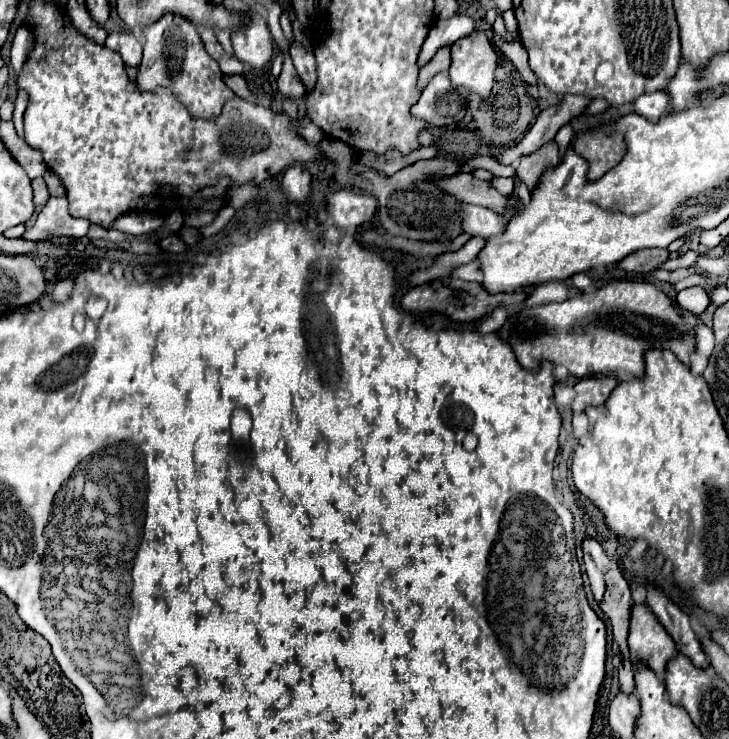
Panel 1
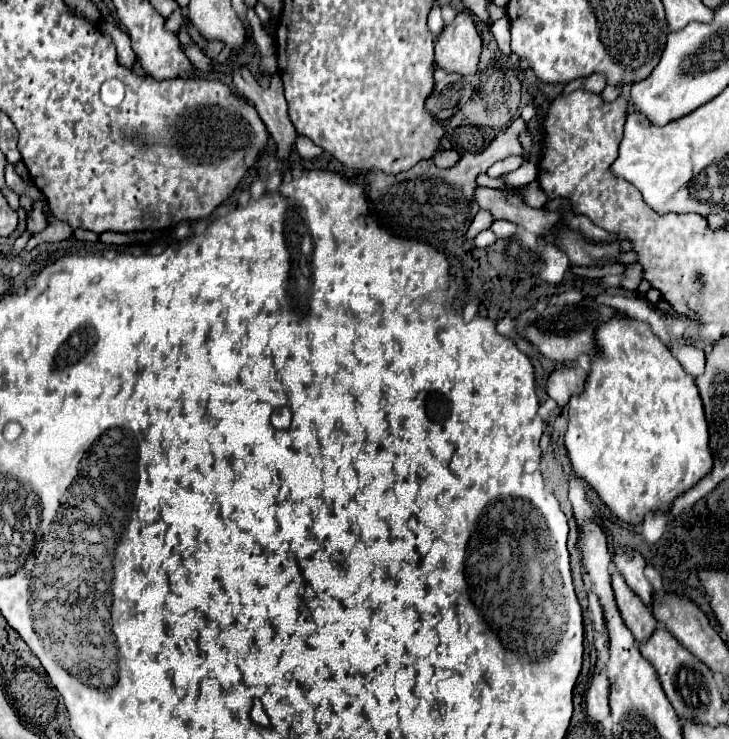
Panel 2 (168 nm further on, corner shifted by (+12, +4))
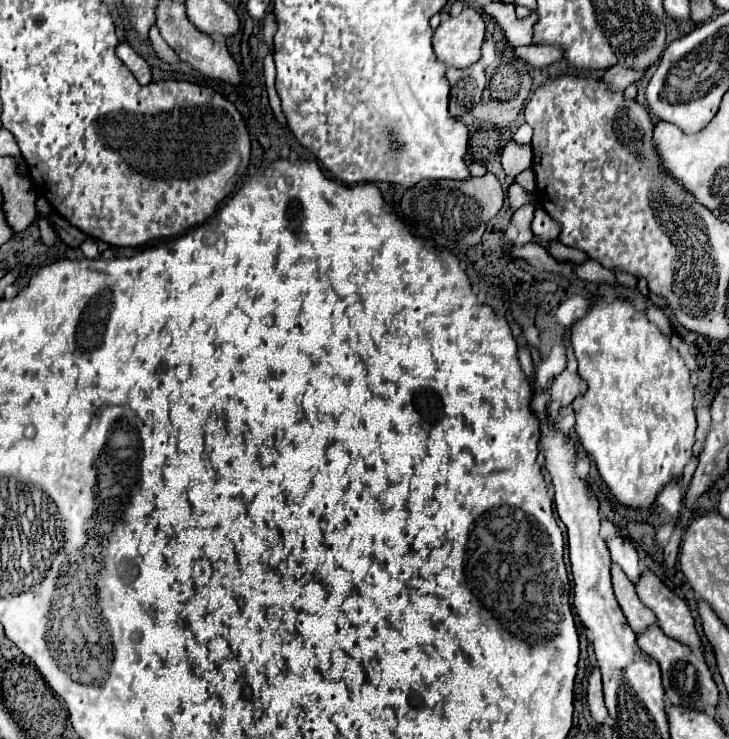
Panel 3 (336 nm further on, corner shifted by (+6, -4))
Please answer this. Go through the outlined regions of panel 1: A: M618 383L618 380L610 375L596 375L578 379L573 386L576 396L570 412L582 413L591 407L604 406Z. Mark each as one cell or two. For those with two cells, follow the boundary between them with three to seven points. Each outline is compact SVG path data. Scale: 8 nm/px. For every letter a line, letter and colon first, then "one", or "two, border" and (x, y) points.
A: one

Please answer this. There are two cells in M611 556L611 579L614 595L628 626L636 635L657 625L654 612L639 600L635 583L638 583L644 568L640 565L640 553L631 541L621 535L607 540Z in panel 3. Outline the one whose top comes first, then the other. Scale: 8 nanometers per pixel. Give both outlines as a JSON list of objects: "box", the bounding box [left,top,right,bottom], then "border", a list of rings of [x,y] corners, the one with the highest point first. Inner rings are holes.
[{"box":[607,535,644,583],"border":[[[621,535],[607,540],[608,549],[610,551],[611,563],[617,564],[622,568],[624,574],[633,583],[638,583],[642,576],[644,568],[640,565],[640,553],[631,541],[628,541]]]},{"box":[611,563,657,634],"border":[[[611,563],[611,579],[619,608],[635,634],[643,634],[648,628],[657,625],[654,612],[639,600],[635,583],[614,563]]]}]

